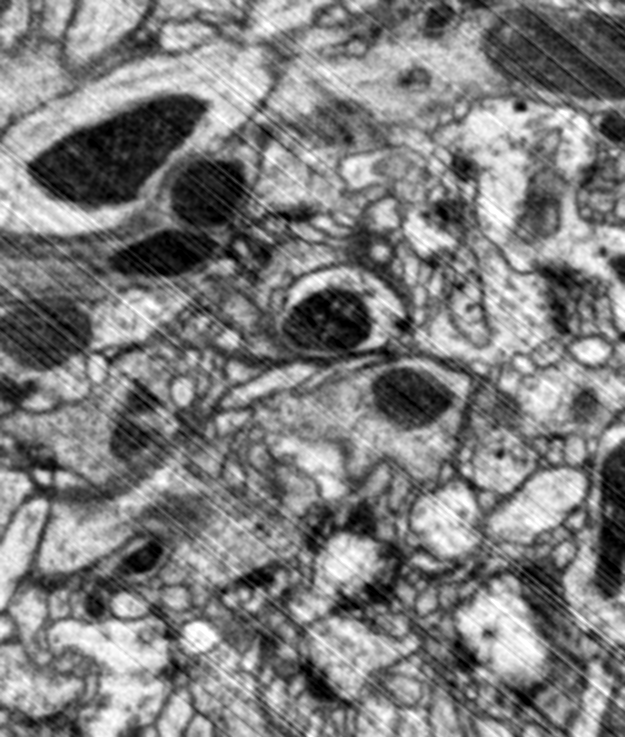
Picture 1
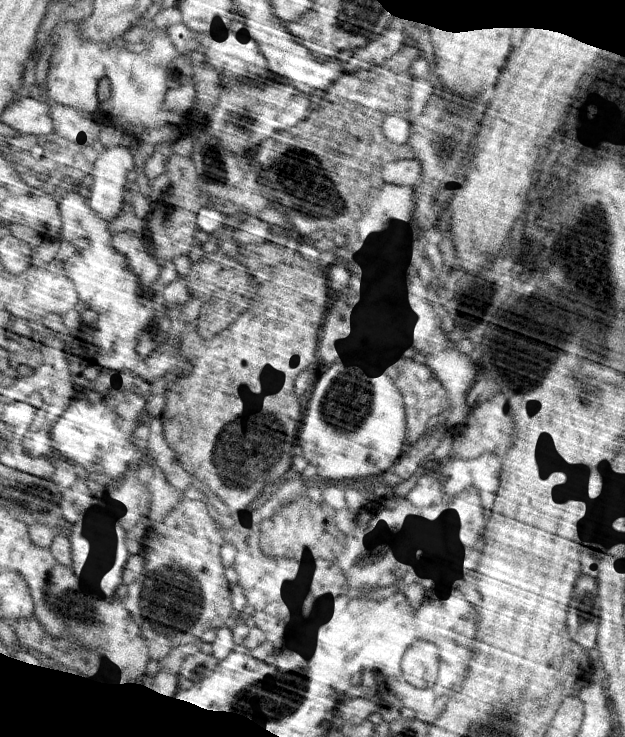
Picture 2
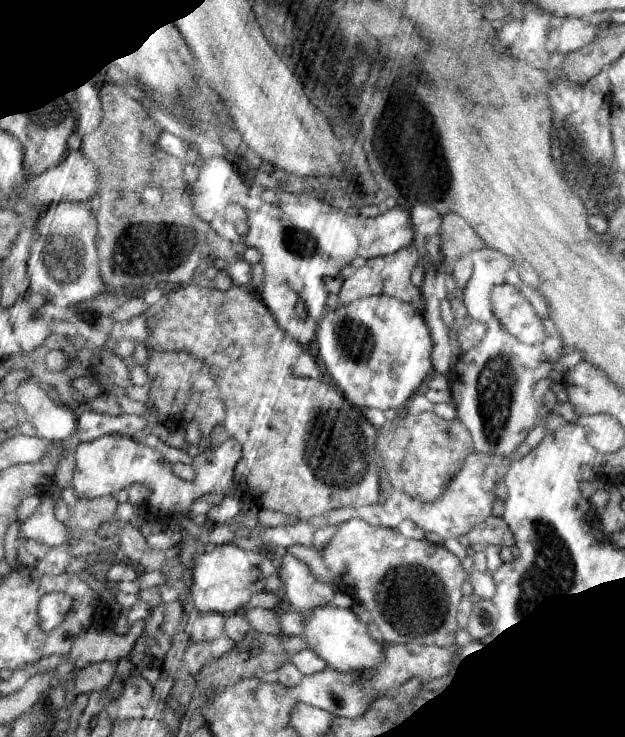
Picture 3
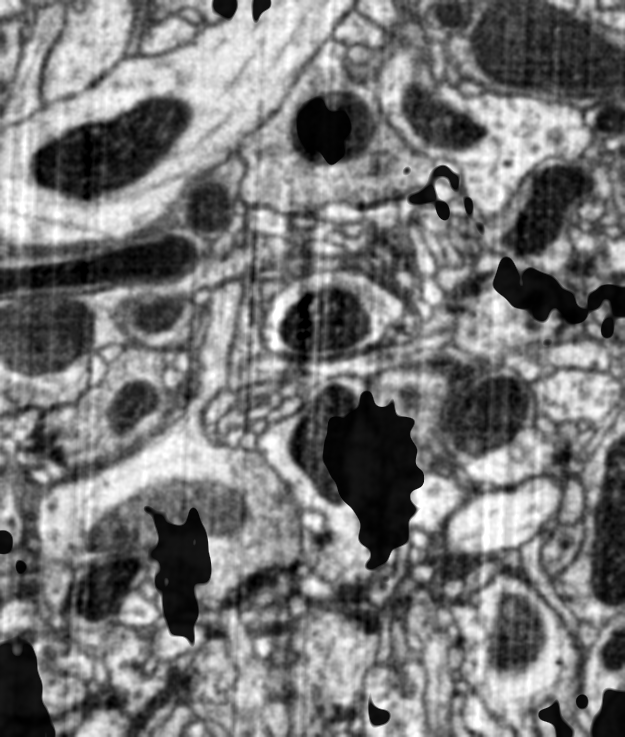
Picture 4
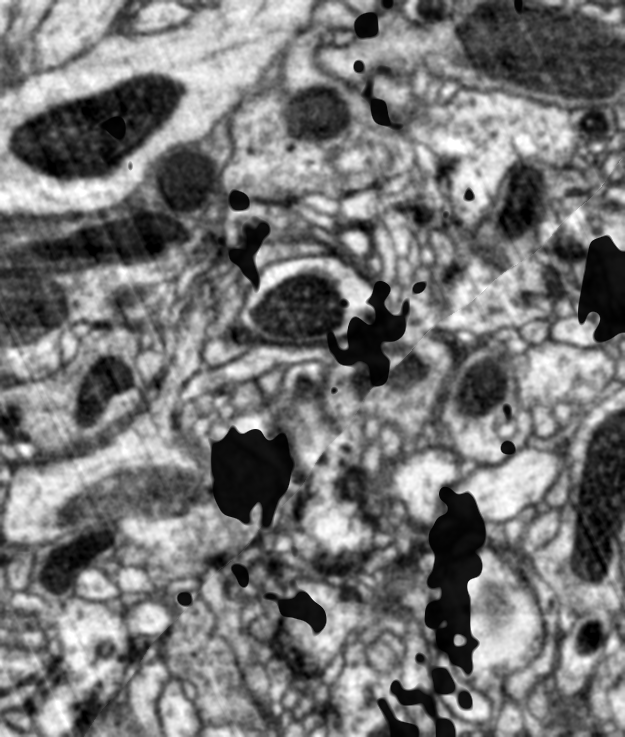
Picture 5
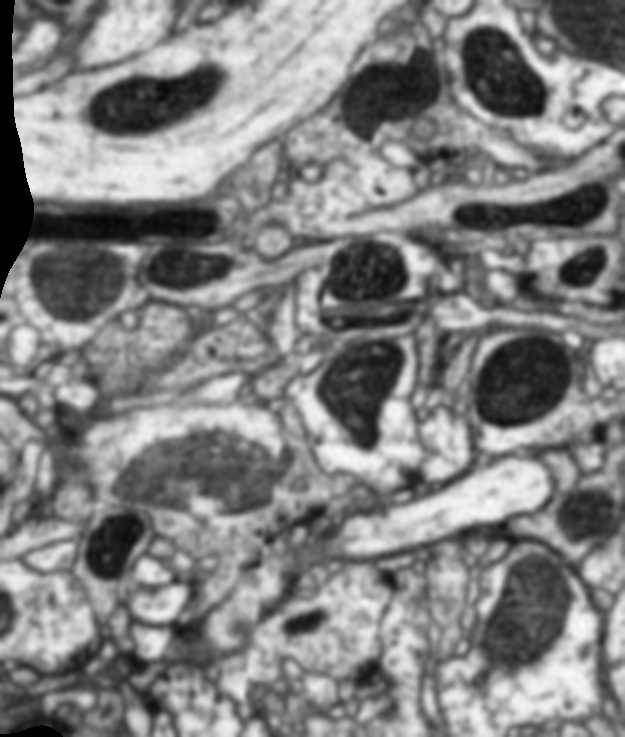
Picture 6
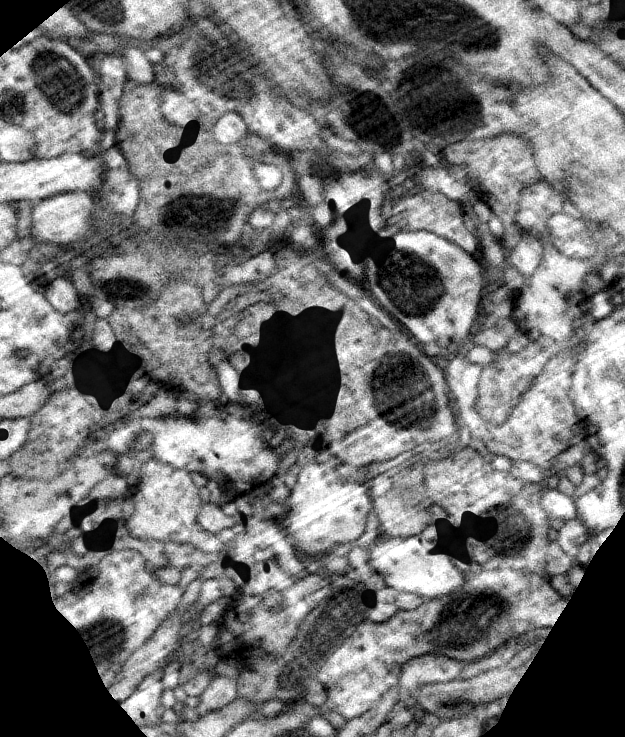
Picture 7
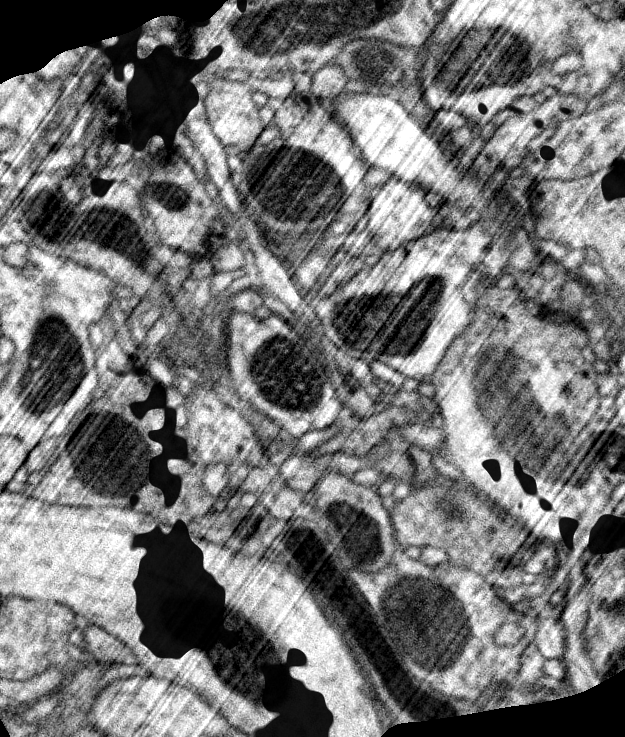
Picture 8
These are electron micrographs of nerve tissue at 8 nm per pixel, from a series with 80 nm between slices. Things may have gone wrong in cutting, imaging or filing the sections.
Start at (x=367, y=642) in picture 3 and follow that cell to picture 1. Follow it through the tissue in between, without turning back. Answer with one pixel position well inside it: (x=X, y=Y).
(x=542, y=505)

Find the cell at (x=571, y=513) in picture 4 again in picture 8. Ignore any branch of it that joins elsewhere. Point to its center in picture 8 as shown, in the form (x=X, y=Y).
(x=329, y=80)

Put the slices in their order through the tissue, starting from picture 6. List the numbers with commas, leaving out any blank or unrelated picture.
6, 8, 4, 5, 1, 7, 2, 3

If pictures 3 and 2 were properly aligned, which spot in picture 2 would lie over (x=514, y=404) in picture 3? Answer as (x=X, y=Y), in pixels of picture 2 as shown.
(x=390, y=568)

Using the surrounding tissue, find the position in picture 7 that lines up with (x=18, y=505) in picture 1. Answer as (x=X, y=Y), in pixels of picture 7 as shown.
(x=72, y=153)

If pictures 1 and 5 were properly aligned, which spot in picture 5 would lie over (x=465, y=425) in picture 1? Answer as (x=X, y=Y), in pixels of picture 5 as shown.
(x=453, y=398)

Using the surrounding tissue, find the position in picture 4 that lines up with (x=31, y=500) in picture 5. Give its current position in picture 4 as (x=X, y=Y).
(x=67, y=525)

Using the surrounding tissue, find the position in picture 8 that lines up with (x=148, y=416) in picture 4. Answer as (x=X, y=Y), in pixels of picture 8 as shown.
(x=449, y=487)

